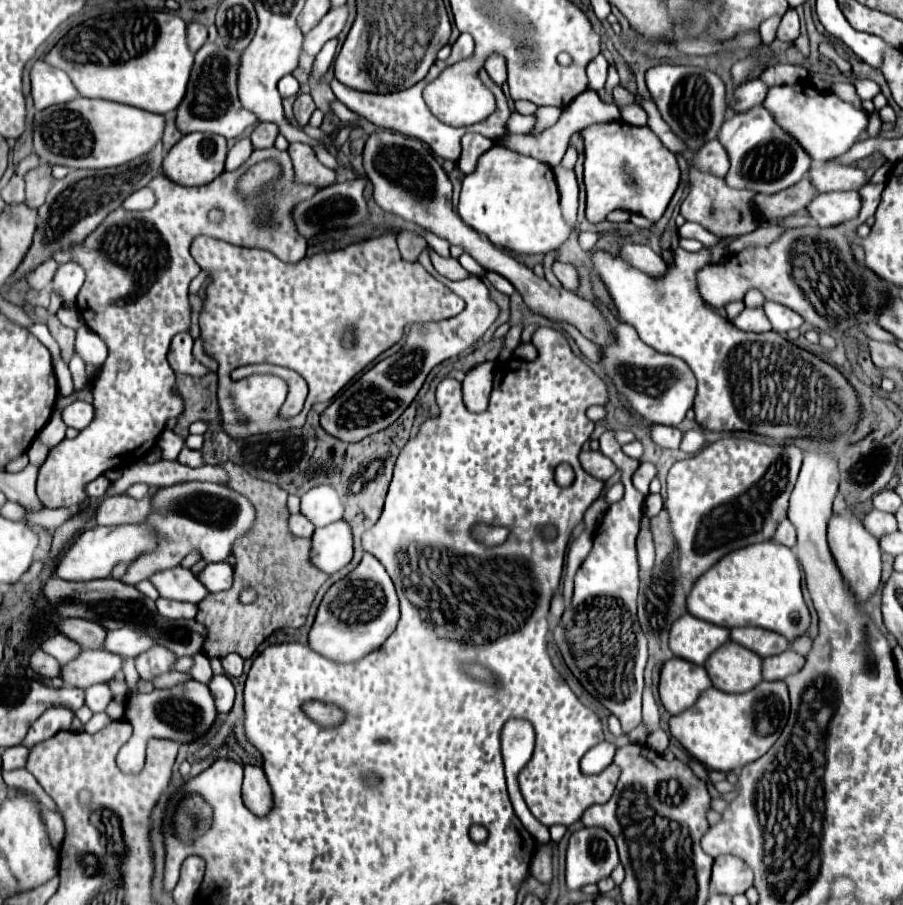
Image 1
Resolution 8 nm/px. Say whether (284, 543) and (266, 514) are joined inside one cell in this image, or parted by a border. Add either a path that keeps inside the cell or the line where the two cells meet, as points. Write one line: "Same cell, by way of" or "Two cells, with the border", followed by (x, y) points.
Same cell, by way of (275, 528)

